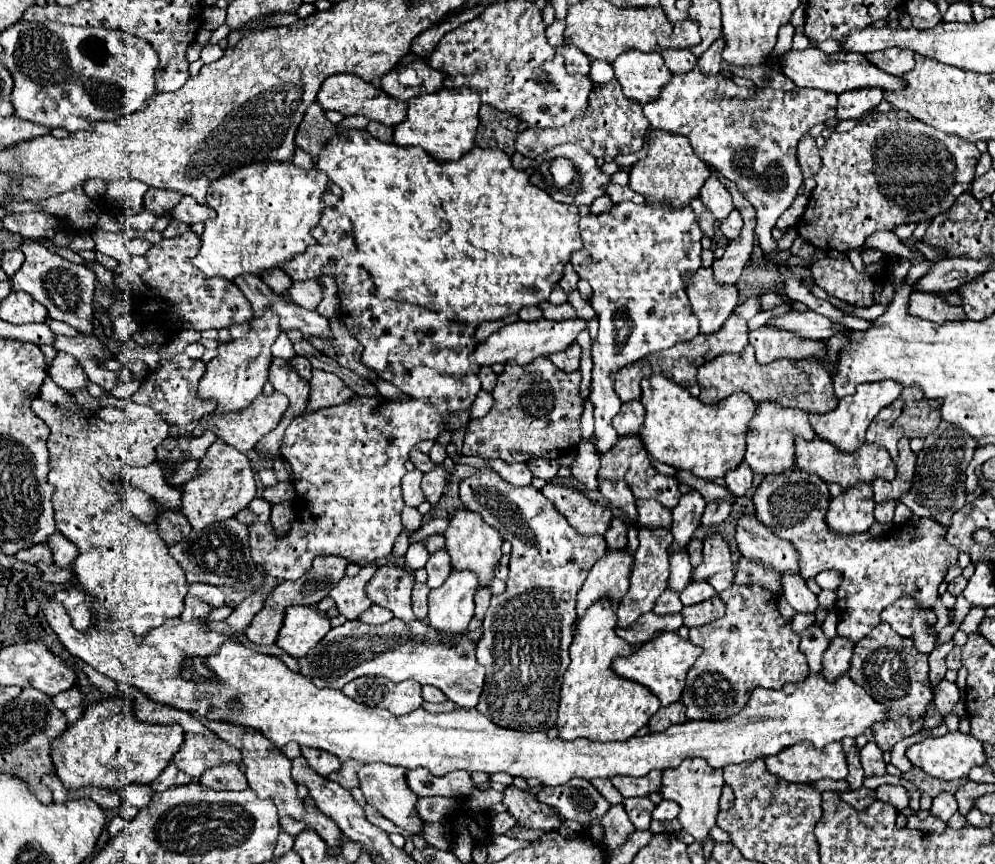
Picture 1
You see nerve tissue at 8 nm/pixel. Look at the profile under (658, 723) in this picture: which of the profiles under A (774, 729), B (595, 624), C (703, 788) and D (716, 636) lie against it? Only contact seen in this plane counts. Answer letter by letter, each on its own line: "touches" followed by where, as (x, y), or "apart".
A: touches (669, 727)
B: touches (652, 714)
C: apart
D: touches (685, 708)

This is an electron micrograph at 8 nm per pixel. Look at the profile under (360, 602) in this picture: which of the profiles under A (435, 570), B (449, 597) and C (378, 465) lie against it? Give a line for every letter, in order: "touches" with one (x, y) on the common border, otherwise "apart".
A: apart
B: apart
C: touches (370, 563)

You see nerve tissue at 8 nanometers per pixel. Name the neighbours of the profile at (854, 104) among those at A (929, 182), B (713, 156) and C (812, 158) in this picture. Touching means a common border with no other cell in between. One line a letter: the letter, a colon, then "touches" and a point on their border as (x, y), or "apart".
A: touches (866, 114)
B: touches (836, 105)
C: apart

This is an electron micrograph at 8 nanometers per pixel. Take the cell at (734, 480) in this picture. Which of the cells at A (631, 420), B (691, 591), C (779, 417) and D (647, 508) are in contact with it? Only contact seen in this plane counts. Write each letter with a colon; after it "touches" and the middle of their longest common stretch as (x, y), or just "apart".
A: apart
B: apart
C: touches (749, 467)
D: apart

